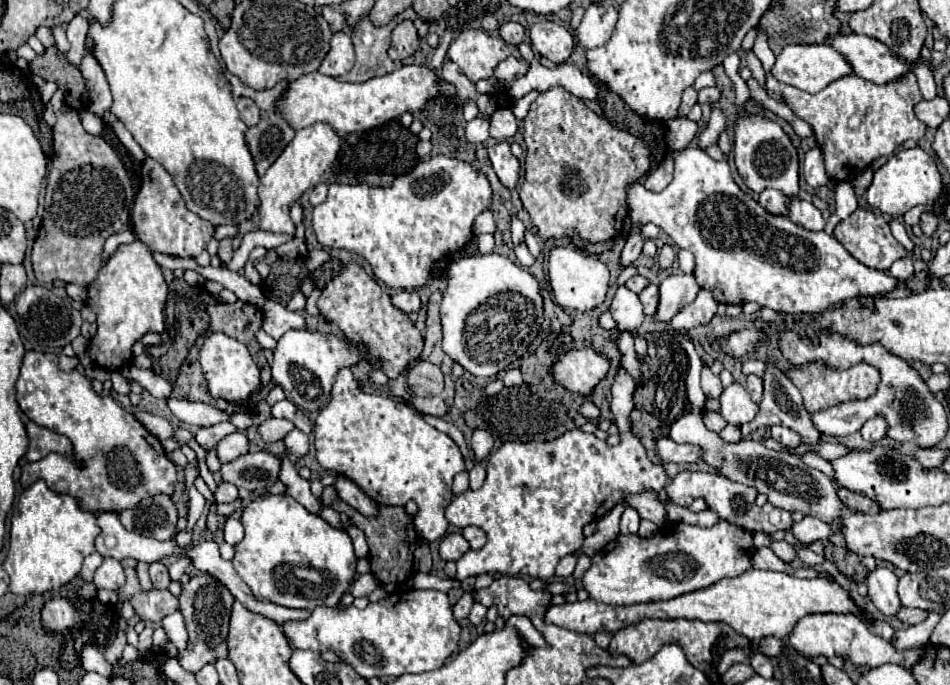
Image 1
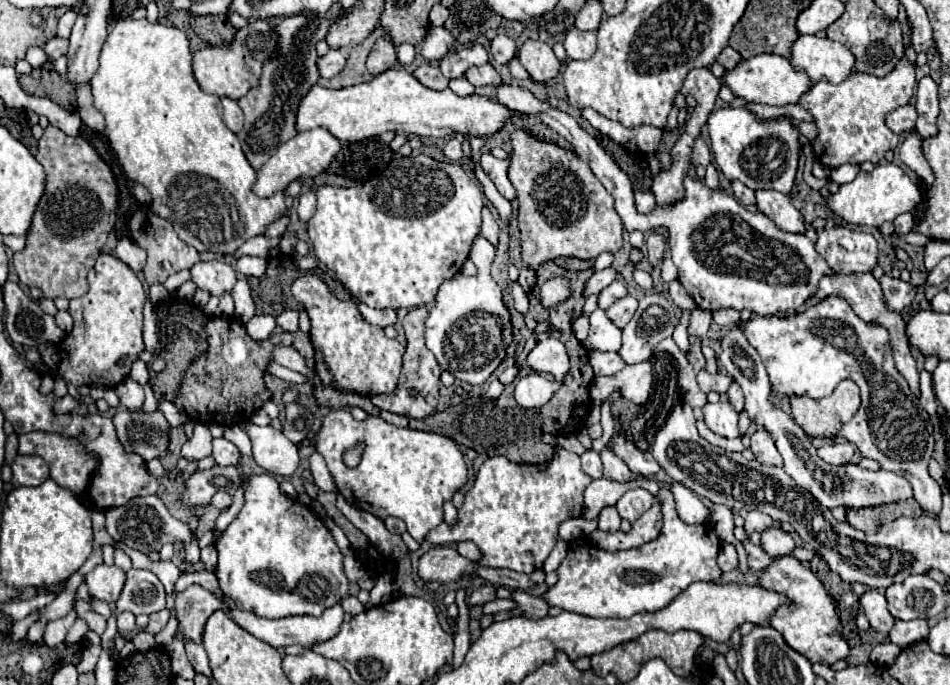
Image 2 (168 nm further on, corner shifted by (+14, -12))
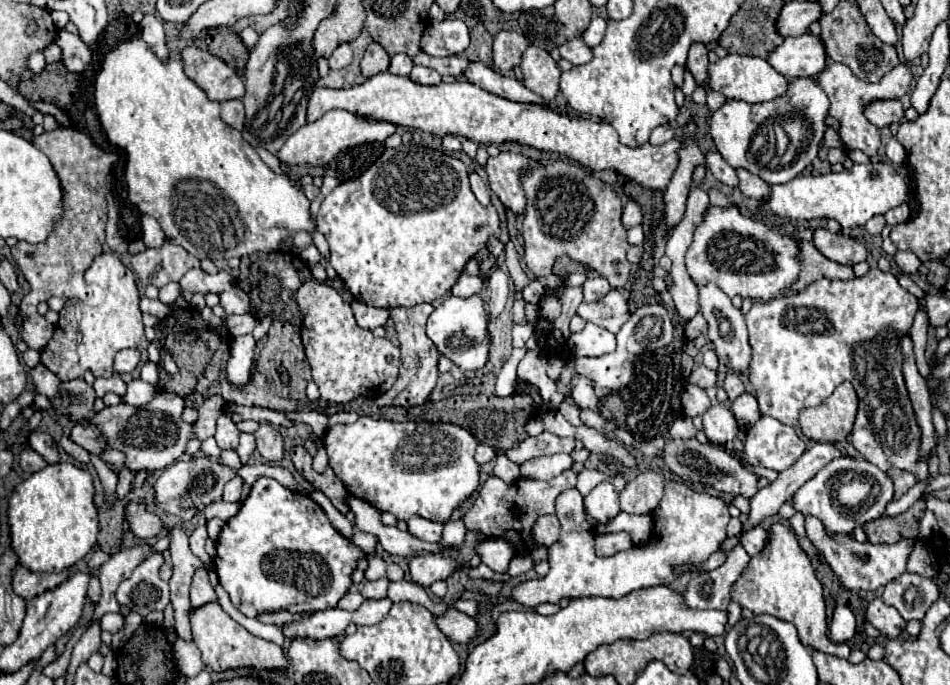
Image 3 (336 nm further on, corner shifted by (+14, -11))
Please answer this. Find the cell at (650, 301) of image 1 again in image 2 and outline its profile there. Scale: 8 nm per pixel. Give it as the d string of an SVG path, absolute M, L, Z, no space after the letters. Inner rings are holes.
M629 294L629 296L621 298L619 302L615 302L613 306L609 306L609 308L607 308L607 316L609 316L619 328L625 328L627 322L633 318L635 310L637 310L637 300Z

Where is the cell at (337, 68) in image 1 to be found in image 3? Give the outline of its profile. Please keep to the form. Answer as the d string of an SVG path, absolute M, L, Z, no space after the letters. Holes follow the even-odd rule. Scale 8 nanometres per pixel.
M343 43L343 45L339 45L339 47L333 51L333 55L329 57L329 67L331 67L331 69L343 69L345 65L351 63L351 59L353 59L351 47L349 47L347 43Z

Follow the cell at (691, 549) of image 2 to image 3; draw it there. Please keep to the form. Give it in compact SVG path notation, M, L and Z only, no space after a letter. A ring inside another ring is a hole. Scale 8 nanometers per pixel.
M667 481L665 483L665 495L659 501L657 509L653 511L653 521L655 521L655 529L653 529L653 537L649 541L647 547L631 547L627 551L615 553L613 557L597 557L593 551L593 527L589 525L589 521L585 519L585 509L583 509L583 495L573 487L567 489L565 493L561 493L561 497L557 497L555 501L555 515L561 523L561 537L557 543L553 543L551 547L547 547L547 561L551 565L549 573L541 579L533 579L533 581L521 581L511 589L511 599L515 599L517 603L525 605L525 607L537 607L541 603L559 603L561 597L591 597L591 595L601 595L601 597L623 597L635 589L643 589L643 587L655 587L655 585L667 585L671 583L677 575L673 573L673 565L677 563L703 563L711 553L715 553L719 549L719 543L727 537L725 527L731 519L729 511L727 511L727 503L721 497L709 495L709 493L699 493L689 489L683 483L675 483L675 481Z

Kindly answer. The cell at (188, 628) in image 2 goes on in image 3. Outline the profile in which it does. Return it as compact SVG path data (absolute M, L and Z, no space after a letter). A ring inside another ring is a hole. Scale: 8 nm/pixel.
M201 567L195 571L193 583L191 583L191 607L201 607L209 601L217 601L217 595L209 581L209 571Z

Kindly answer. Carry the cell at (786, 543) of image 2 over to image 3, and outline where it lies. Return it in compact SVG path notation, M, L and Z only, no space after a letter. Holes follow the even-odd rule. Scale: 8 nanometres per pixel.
M757 525L757 527L753 527L753 529L741 531L741 533L735 535L735 537L727 537L727 539L721 543L721 549L719 549L719 551L731 553L733 547L741 545L749 555L757 555L757 553L763 549L763 545L767 543L767 537L769 537L769 533L767 533L761 525Z

